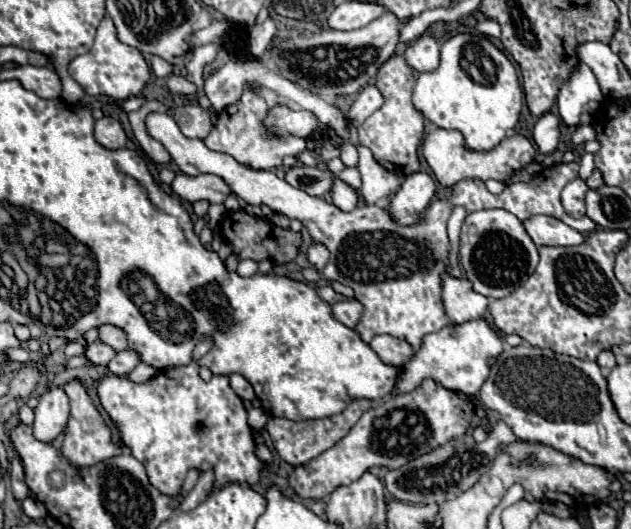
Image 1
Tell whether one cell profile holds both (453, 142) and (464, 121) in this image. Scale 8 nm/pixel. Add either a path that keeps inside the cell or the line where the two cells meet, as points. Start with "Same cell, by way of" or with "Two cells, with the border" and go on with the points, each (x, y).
Two cells, with the border (432, 126), (460, 131), (465, 140), (465, 147), (473, 151), (492, 151), (492, 148), (498, 146), (504, 138), (507, 138), (515, 131)

